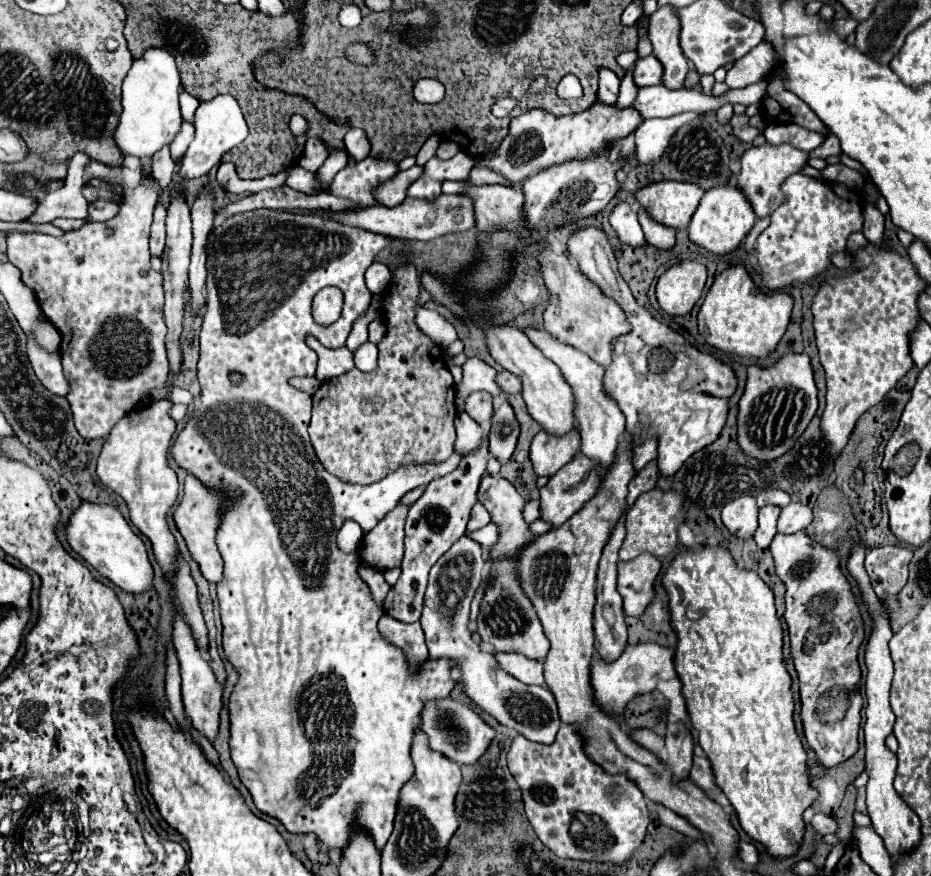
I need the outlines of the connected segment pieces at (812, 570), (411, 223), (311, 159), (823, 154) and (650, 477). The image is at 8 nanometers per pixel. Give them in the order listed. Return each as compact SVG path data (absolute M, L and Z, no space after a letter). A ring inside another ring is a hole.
M805 530L789 536L777 534L769 550L775 558L777 574L787 586L785 620L789 624L791 650L799 674L805 738L821 764L831 768L851 758L859 748L863 708L859 694L859 646L865 640L863 618L837 552L813 542Z
M441 194L433 200L421 200L421 198L411 198L407 196L403 204L395 208L385 208L385 206L369 206L369 208L359 208L353 212L341 212L341 214L331 214L331 218L347 224L347 226L359 226L363 230L383 234L383 236L393 236L401 240L433 240L451 232L461 232L469 230L475 226L475 212L473 212L473 200L467 194Z
M309 138L307 146L305 146L305 152L299 158L299 166L305 168L305 170L309 170L309 172L315 172L323 164L325 158L327 158L325 144L319 138Z
M827 136L827 140L815 148L809 156L811 158L829 158L829 156L839 156L841 154L841 148L839 148L839 140L835 140L835 136Z
M651 460L651 464L647 464L647 468L639 470L635 474L635 478L629 484L629 494L627 494L627 506L631 506L641 494L649 492L655 488L657 482L657 460Z

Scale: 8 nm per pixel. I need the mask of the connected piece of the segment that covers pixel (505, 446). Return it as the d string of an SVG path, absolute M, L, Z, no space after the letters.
M507 400L493 412L489 430L489 454L501 464L509 462L519 438L519 422Z

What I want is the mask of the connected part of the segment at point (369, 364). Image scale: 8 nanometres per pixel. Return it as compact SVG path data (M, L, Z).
M365 342L363 346L359 346L355 352L355 366L363 372L371 372L375 370L375 364L377 364L377 346L371 344L371 342Z

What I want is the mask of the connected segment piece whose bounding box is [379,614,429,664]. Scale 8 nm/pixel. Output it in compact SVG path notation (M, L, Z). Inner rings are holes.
M384 614L379 620L379 632L395 646L405 650L411 664L421 664L429 658L423 630L419 622L413 624L401 624L393 620L388 614Z

